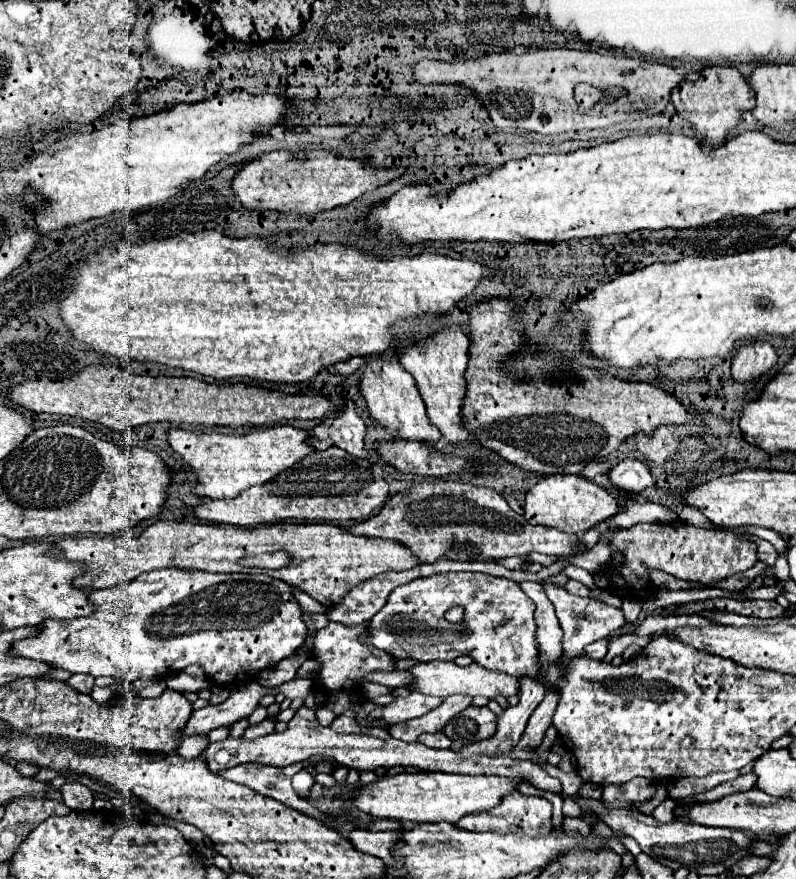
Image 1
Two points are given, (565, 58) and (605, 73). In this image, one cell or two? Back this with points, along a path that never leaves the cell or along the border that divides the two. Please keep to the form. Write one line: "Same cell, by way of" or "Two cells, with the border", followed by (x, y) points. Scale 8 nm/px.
Same cell, by way of (587, 61)

